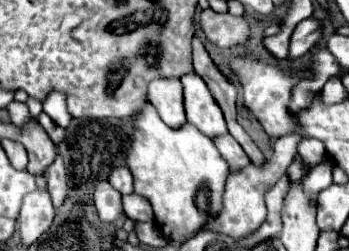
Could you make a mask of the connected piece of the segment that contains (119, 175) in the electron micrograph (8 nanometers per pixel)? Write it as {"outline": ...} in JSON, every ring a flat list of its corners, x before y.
{"outline":[[116,167,116,169,110,173,108,181,110,181,110,183,112,183,112,187,114,187,114,189,118,189,122,195,128,195,128,193,132,193,132,191,134,191,132,173,130,173,130,169,128,169,128,167]]}

